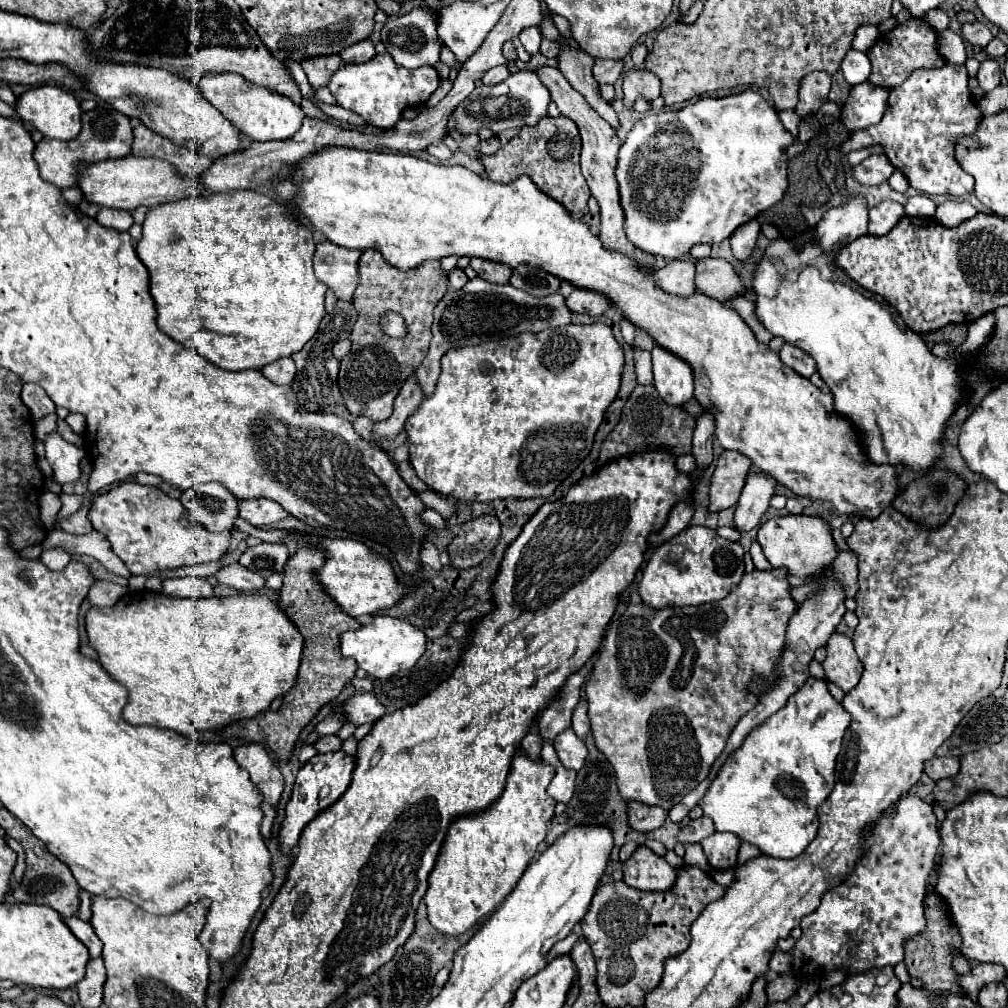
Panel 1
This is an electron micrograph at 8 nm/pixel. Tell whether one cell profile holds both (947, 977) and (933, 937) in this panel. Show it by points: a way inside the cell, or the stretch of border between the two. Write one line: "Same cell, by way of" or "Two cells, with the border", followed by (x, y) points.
Same cell, by way of (938, 951)

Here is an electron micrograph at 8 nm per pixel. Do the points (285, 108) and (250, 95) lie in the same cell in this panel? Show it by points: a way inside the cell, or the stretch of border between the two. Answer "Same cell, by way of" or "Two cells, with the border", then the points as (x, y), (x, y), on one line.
Same cell, by way of (267, 102)

